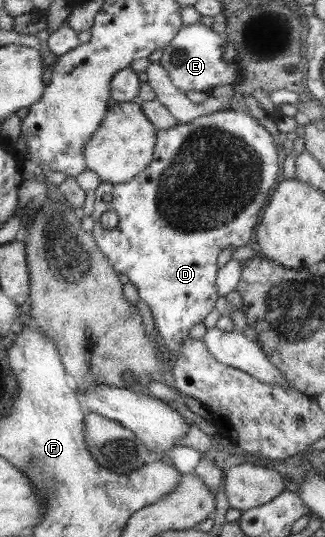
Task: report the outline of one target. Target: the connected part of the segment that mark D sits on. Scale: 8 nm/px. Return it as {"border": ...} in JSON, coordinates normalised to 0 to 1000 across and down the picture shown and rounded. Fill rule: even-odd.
{"border":[[[714,201],[711,205],[668,207],[643,210],[594,222],[585,229],[548,231],[535,240],[517,238],[486,244],[480,274],[474,276],[471,300],[440,315],[440,320],[409,330],[409,333],[369,341],[345,343],[335,339],[311,339],[295,356],[292,391],[283,395],[289,423],[283,439],[292,445],[298,460],[317,467],[332,479],[342,493],[366,510],[391,512],[397,525],[422,536],[431,557],[458,568],[471,592],[477,620],[498,642],[502,654],[523,674],[542,669],[557,657],[557,642],[569,631],[582,631],[582,616],[603,601],[625,601],[637,585],[665,575],[665,564],[677,549],[668,546],[668,477],[686,464],[698,460],[748,460],[772,453],[772,441],[785,434],[785,417],[797,412],[797,397],[803,389],[828,378],[834,361],[843,358],[852,341],[852,326],[858,326],[858,289],[837,255],[794,225],[757,207],[757,203]],[[348,391],[363,400],[363,419],[342,426],[317,426],[308,419],[308,404],[317,395]]]}

